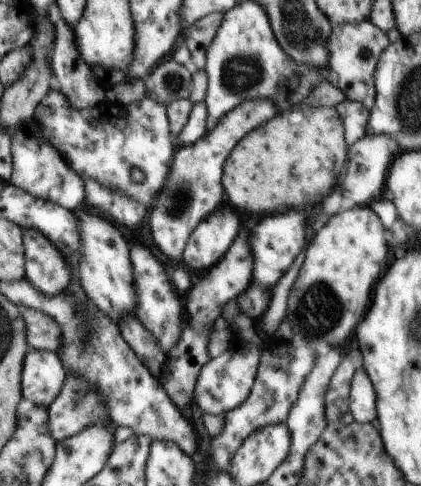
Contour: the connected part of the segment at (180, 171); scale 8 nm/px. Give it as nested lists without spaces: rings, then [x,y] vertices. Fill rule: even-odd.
[[[273,99],[244,100],[222,116],[221,120],[212,129],[207,130],[198,141],[176,151],[172,165],[170,165],[166,187],[156,197],[156,205],[151,207],[152,211],[148,215],[150,233],[156,242],[158,253],[162,251],[166,257],[182,259],[182,251],[196,225],[202,219],[206,219],[206,215],[210,215],[218,205],[222,207],[226,204],[226,201],[222,201],[224,189],[220,183],[222,165],[226,157],[246,133],[270,121],[276,113],[280,113],[280,109]]]

